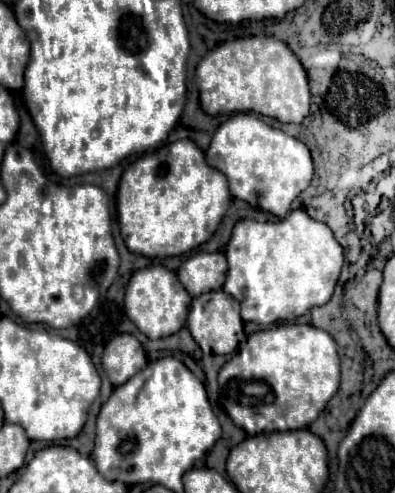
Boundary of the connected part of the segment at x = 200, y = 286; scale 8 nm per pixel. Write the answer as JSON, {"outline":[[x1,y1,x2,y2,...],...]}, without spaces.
{"outline":[[198,251,190,255,180,267,178,267,178,279,184,283,186,291,196,297,202,295,204,291,216,291,222,289,224,277,226,277,228,265,226,265,226,255,216,251]]}

